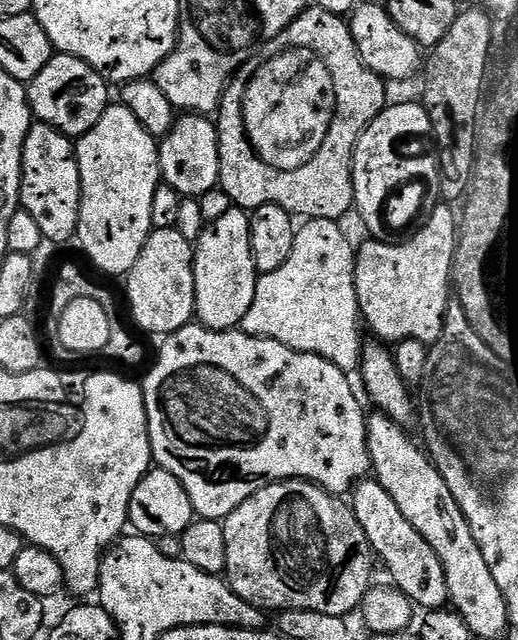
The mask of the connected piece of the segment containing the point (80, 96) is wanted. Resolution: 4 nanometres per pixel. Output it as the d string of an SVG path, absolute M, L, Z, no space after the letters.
M54 53L52 60L28 83L29 109L38 123L53 126L60 134L76 140L99 124L99 116L111 104L110 83L83 60L70 54Z

